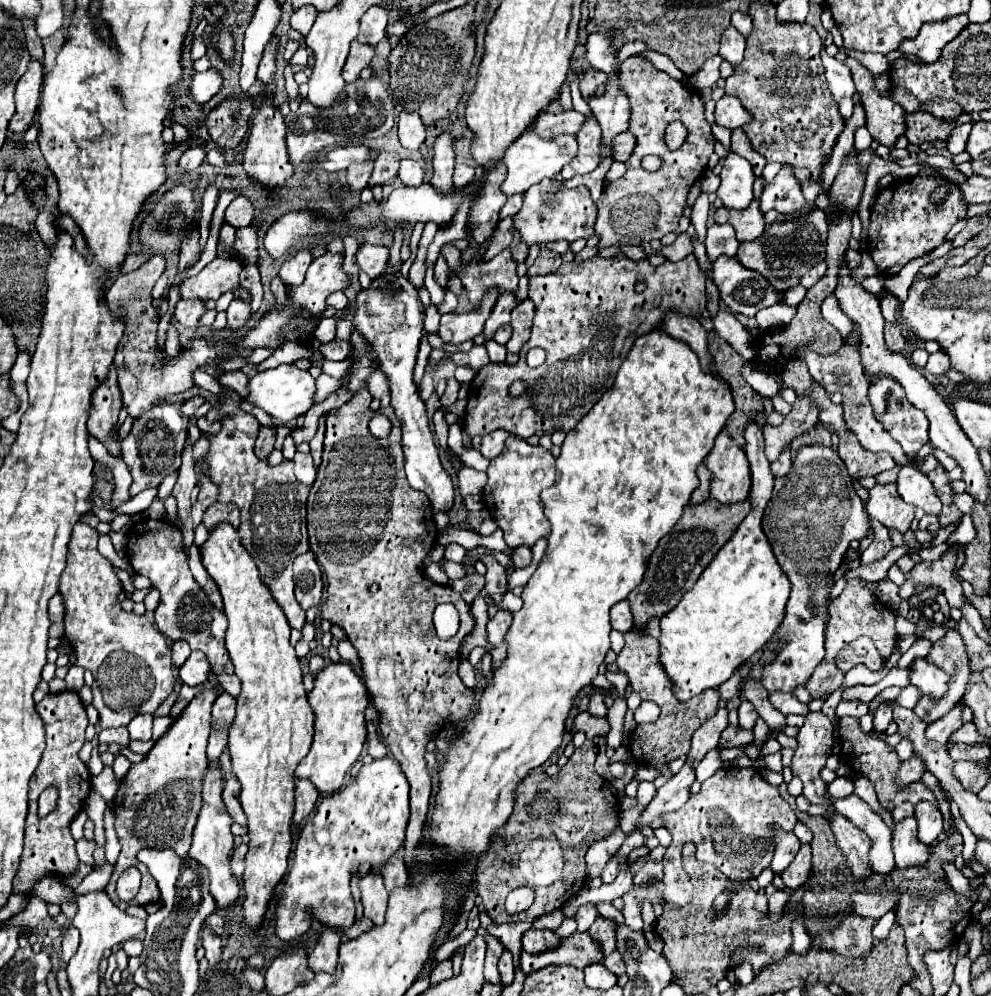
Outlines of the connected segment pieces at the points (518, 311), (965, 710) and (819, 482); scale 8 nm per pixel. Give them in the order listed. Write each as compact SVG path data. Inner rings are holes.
M526 298L512 312L512 322L510 322L512 324L512 338L506 344L508 352L520 352L520 348L528 342L532 320L534 320L534 304L530 298Z
M956 704L946 716L938 718L934 724L928 726L926 730L926 738L932 740L932 742L940 742L940 744L946 744L948 742L948 736L952 732L956 732L960 728L960 724L964 722L972 722L972 712L968 706L962 706L962 704Z
M802 446L792 460L790 474L776 476L774 480L772 498L764 510L762 528L780 568L792 584L786 616L774 634L776 642L770 648L776 656L762 668L762 684L768 692L790 692L798 684L806 684L826 654L824 628L828 620L834 572L844 562L850 542L860 542L872 534L872 524L866 516L864 502L860 502L854 490L854 480L838 452L826 446ZM780 638L784 640L782 648L778 644Z

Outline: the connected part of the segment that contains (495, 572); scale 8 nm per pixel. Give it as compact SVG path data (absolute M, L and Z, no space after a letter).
M484 554L480 560L486 566L486 592L494 602L502 602L502 596L506 594L506 568L500 566L492 554Z

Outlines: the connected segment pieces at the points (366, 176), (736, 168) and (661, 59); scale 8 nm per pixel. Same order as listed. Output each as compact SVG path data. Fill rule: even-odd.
M370 150L370 158L368 158L366 162L348 166L348 180L350 180L348 190L350 190L350 192L356 192L356 190L362 190L362 188L368 186L368 180L370 180L370 176L372 176L376 158L378 158L378 152L376 152L376 150Z
M730 154L724 160L720 178L722 178L722 184L716 190L716 194L718 194L718 198L722 198L726 208L742 210L752 202L754 172L752 172L752 166L746 158L742 158L738 154Z
M647 50L640 54L644 56L646 60L650 60L658 70L662 70L662 72L666 72L670 78L674 78L674 80L684 80L684 74L674 66L674 62L668 58L668 56L664 56L664 54L658 54L658 52Z

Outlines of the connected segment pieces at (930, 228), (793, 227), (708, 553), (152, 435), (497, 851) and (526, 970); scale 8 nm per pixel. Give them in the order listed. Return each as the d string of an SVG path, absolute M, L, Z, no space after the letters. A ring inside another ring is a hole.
M916 176L910 180L900 180L878 194L868 228L868 252L884 276L894 276L910 260L928 254L944 242L948 230L966 216L966 204L958 192L952 192L946 202L934 206L930 204L930 192L938 184L948 184L948 180L938 176Z
M812 208L806 214L766 226L766 230L762 232L762 236L758 236L758 240L740 242L736 258L742 266L766 276L766 280L770 280L770 286L776 292L786 292L798 286L800 278L814 264L826 258L826 232L828 232L826 214L820 208Z
M708 498L698 506L688 504L684 508L684 514L678 520L676 528L668 536L664 536L658 548L654 550L644 580L628 596L634 622L640 628L644 628L650 622L650 618L664 616L682 600L682 596L696 584L704 568L714 560L718 550L730 540L730 534L736 532L738 524L742 524L748 512L750 512L748 498L738 504L718 504L718 500Z
M168 402L154 404L154 408L146 412L146 416L138 416L138 420L134 420L130 434L122 440L124 462L134 478L134 484L130 488L132 496L136 496L144 488L158 486L168 474L180 468L182 448L186 442L190 422L190 418L180 412L180 406L182 404L168 404Z
M586 740L558 776L532 772L516 792L516 808L504 828L498 830L492 850L478 860L476 886L488 916L494 922L534 922L558 910L586 884L586 850L592 842L604 840L620 822L618 798L612 784L594 770L594 744ZM528 886L534 890L534 904L522 914L508 914L504 900L510 890Z
M576 932L570 938L564 938L558 950L548 950L542 954L522 952L522 972L528 976L530 972L550 966L550 964L572 964L576 968L584 968L586 964L602 962L602 946L590 936L590 932Z

